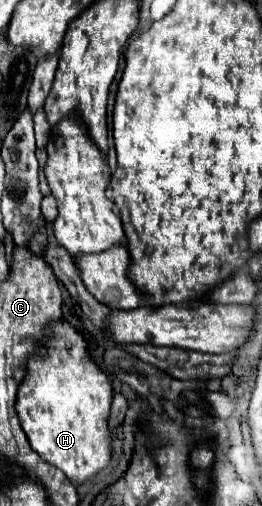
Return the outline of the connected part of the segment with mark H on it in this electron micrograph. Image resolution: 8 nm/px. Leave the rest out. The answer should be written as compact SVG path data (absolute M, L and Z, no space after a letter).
M53 322L51 326L51 340L49 350L45 356L37 356L29 360L27 364L27 376L19 384L17 394L17 414L21 420L21 426L29 438L31 448L51 466L59 468L75 486L85 482L87 478L99 474L105 470L111 462L111 430L109 430L109 408L111 408L111 382L105 374L99 372L99 368L91 362L87 354L85 340L81 334L71 328L67 322Z

